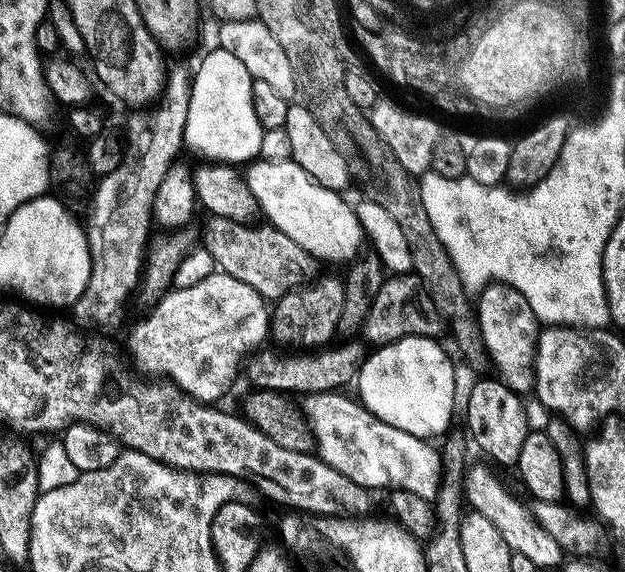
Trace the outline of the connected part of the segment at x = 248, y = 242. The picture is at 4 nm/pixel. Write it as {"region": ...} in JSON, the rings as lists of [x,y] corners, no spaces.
{"region":[[[211,216],[208,221],[201,242],[215,259],[216,269],[232,275],[240,282],[248,283],[265,301],[280,300],[285,294],[296,292],[316,279],[315,257],[297,246],[297,242],[293,242],[293,238],[289,238],[281,230],[270,226],[259,228],[260,226],[233,222],[220,216]]]}

